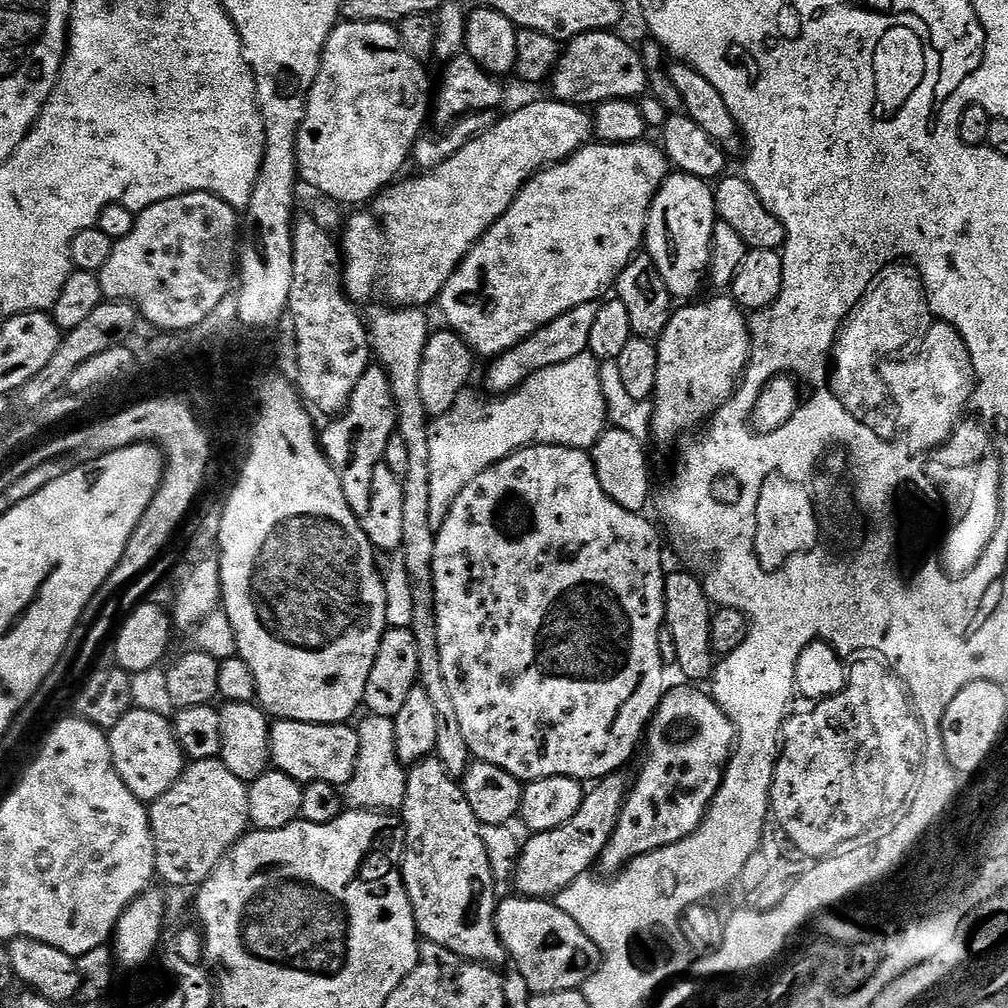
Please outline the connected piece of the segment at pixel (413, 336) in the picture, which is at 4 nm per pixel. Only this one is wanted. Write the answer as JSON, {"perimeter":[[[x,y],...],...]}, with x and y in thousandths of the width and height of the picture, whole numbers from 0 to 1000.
{"perimeter":[[[380,304],[369,313],[369,321],[367,317],[367,340],[369,342],[369,348],[372,356],[375,358],[376,364],[380,365],[381,370],[387,375],[387,383],[389,384],[389,394],[393,400],[393,427],[398,435],[403,438],[403,470],[400,473],[401,478],[401,493],[400,493],[400,505],[401,505],[401,517],[399,525],[399,547],[402,552],[403,568],[406,569],[408,592],[410,593],[410,615],[408,619],[409,628],[411,629],[411,637],[415,637],[415,665],[417,666],[417,673],[415,676],[416,682],[419,682],[427,688],[427,692],[431,695],[431,701],[435,707],[435,736],[433,737],[433,744],[431,747],[432,753],[438,756],[438,760],[442,760],[442,764],[447,770],[453,772],[459,771],[460,767],[464,764],[466,757],[466,747],[462,740],[462,731],[458,728],[458,720],[454,720],[454,707],[450,704],[450,696],[446,693],[446,685],[442,685],[442,673],[438,673],[438,652],[435,650],[435,613],[433,612],[433,598],[431,597],[431,542],[433,541],[434,525],[429,522],[427,518],[427,431],[425,430],[425,424],[427,420],[427,414],[423,403],[419,401],[419,387],[415,387],[415,371],[419,367],[419,351],[423,347],[423,341],[427,332],[427,324],[425,325],[425,313],[420,305],[416,306],[402,306],[400,304],[394,305],[390,308],[388,305]]]}

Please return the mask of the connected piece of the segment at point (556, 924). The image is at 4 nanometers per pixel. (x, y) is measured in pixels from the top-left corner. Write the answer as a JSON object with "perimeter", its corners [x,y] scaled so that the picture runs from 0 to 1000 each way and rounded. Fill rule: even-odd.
{"perimeter":[[[508,887],[505,893],[497,892],[492,898],[492,922],[504,943],[504,952],[512,955],[525,985],[570,984],[578,981],[579,975],[595,961],[593,938],[547,892],[515,887]]]}

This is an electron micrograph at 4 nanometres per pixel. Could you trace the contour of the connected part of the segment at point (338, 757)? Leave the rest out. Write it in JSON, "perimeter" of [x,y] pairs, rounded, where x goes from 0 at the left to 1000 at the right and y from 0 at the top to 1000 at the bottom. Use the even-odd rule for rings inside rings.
{"perimeter":[[[303,714],[269,715],[268,744],[273,765],[288,768],[297,778],[311,778],[313,775],[343,780],[351,772],[351,760],[355,760],[355,728],[353,722],[340,718],[309,718]]]}

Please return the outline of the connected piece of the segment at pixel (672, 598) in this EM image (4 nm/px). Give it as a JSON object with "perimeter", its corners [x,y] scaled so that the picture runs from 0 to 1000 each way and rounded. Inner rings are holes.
{"perimeter":[[[664,566],[659,573],[659,617],[662,623],[665,625],[665,629],[669,629],[669,645],[671,646],[671,657],[670,662],[672,664],[676,663],[677,666],[680,667],[681,670],[684,671],[684,676],[687,677],[694,677],[690,675],[698,675],[701,676],[703,672],[705,672],[708,666],[708,648],[706,642],[704,641],[704,617],[706,616],[706,609],[708,603],[704,598],[701,589],[698,588],[698,580],[696,578],[695,572],[693,570],[686,571],[683,567],[667,567]]]}

